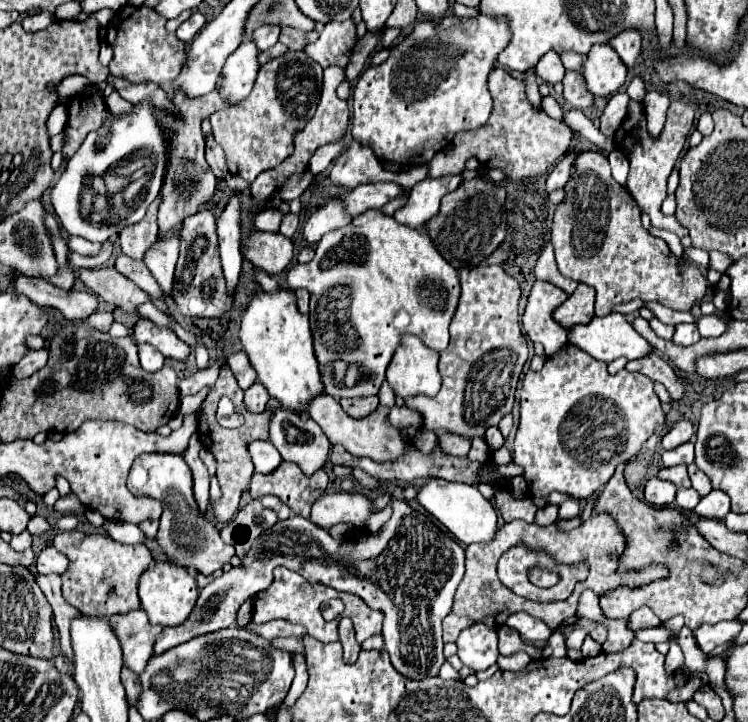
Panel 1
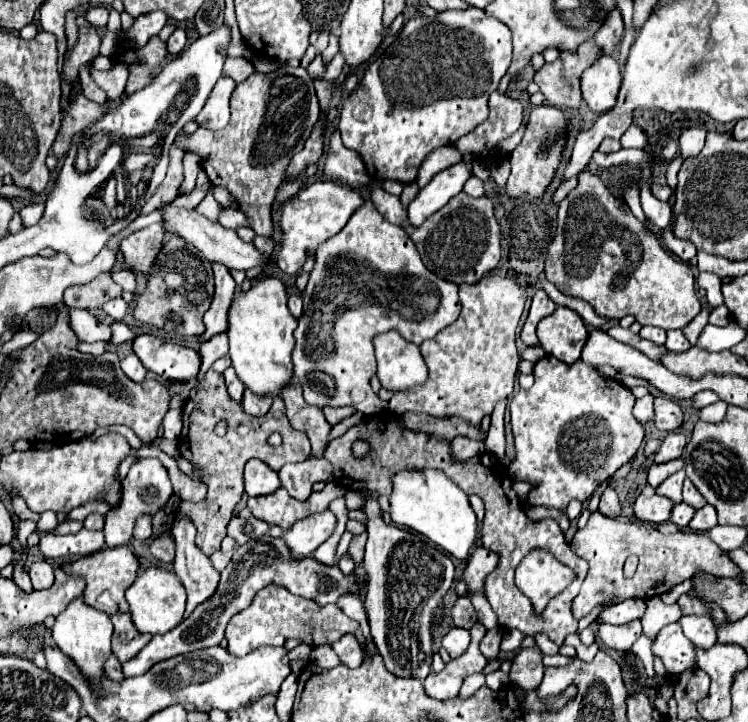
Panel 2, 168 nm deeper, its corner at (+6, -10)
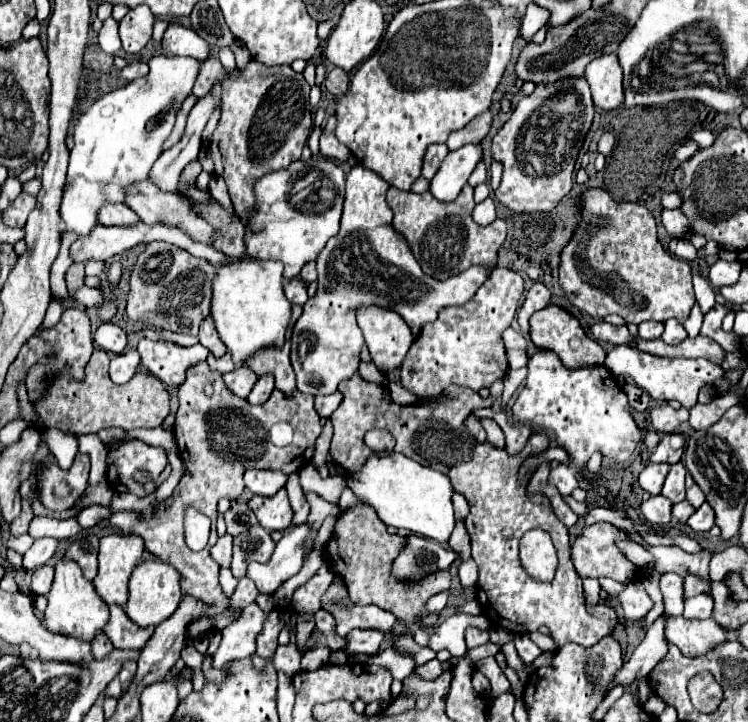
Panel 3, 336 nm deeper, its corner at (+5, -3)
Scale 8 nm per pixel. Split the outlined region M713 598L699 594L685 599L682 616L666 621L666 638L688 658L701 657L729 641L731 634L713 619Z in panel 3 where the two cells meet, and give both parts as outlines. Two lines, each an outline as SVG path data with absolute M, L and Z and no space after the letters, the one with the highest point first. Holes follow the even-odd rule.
M699 594L691 599L685 599L684 612L685 619L708 619L713 618L713 598L707 594Z
M683 616L667 618L665 633L667 641L688 658L701 657L731 637L713 618L689 620Z

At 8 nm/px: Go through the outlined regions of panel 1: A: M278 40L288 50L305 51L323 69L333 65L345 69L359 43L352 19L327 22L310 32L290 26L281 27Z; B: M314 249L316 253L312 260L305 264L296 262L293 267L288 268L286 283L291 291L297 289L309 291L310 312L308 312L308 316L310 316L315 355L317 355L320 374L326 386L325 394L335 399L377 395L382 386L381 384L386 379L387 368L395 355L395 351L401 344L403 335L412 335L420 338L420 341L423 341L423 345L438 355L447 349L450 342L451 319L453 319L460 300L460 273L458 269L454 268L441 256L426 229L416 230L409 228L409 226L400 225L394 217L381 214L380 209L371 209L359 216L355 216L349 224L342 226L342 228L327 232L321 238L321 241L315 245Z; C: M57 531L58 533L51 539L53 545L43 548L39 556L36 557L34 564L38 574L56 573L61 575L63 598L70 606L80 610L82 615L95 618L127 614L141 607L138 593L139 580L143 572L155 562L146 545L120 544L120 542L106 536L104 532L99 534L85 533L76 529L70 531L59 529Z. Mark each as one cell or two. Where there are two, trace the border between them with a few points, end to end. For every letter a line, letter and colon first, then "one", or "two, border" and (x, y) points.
A: two, border (320, 28), (318, 37), (309, 42), (303, 48), (304, 50)
B: one
C: two, border (52, 545), (68, 560), (68, 565), (62, 575)

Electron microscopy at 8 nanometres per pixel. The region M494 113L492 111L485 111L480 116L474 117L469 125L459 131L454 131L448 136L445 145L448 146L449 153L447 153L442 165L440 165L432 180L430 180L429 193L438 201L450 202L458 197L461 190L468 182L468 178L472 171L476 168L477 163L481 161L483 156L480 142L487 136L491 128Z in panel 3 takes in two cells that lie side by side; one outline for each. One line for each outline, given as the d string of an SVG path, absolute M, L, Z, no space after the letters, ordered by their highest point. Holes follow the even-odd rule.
M485 111L480 116L474 117L474 120L470 121L470 124L466 125L465 128L450 134L445 145L448 146L449 150L460 149L467 144L479 145L489 133L493 116L492 111Z
M467 144L460 149L449 150L433 179L429 181L429 193L438 201L454 201L481 161L482 149L480 144Z

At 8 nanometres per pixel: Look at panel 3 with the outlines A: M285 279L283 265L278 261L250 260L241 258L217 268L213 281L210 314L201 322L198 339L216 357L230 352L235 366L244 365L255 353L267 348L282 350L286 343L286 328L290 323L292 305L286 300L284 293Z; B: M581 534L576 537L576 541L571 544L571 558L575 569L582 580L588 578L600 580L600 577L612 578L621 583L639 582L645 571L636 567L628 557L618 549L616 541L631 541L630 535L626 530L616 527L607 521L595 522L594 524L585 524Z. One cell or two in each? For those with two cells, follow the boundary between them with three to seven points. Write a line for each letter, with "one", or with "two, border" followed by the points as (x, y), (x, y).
A: two, border (210, 313), (214, 328), (227, 351)
B: one

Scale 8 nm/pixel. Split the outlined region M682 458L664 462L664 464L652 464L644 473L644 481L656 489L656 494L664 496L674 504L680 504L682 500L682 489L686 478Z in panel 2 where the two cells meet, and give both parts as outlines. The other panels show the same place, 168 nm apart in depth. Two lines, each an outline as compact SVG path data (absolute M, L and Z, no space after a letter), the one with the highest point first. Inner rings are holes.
M682 458L664 462L664 464L652 464L648 471L644 473L644 481L652 488L656 489L663 481L674 472L684 469L685 464Z
M681 469L671 476L668 476L661 485L656 488L656 494L664 496L674 504L680 504L682 500L682 489L686 478L684 469Z

